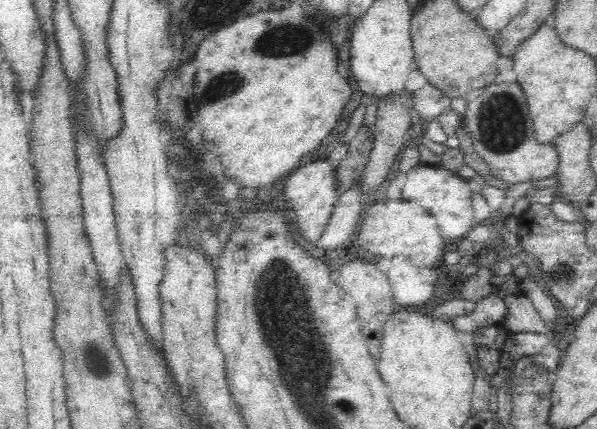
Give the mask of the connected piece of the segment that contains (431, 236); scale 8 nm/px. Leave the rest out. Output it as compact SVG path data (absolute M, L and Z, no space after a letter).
M403 196L381 199L369 203L366 214L359 228L358 245L371 255L378 255L380 259L405 256L421 266L431 268L447 251L454 250L452 244L443 240L435 218L413 199L405 199Z

